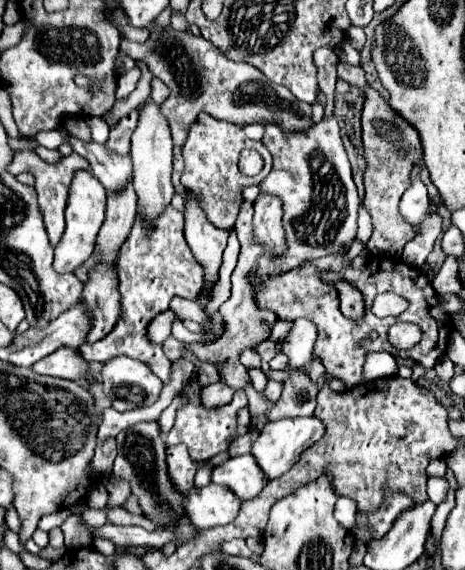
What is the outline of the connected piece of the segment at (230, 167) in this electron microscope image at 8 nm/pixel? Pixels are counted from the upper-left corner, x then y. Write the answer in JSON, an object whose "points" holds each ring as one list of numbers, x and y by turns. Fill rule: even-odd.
{"points":[[200,113,196,121,190,125,188,139,182,147,182,155,186,163,182,183,188,191,194,191,196,195,202,197,202,205,208,211,208,217,218,229,234,229,236,217,244,203,242,189,248,185,262,183,272,169,272,155,262,141,248,139,244,131,238,129,238,125,214,121,214,117,210,117,208,113],[242,149,256,149,264,157,264,169,258,175,246,177,238,171,238,157]]}

